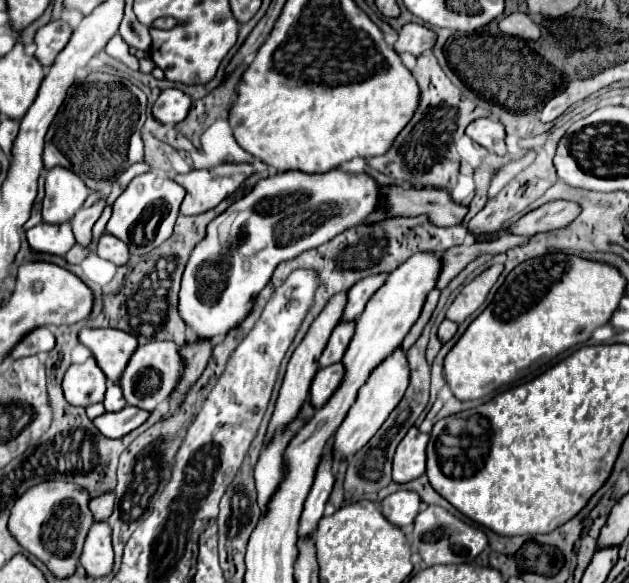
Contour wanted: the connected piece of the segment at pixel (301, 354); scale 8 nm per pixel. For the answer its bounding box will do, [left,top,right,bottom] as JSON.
[266,293,346,443]

